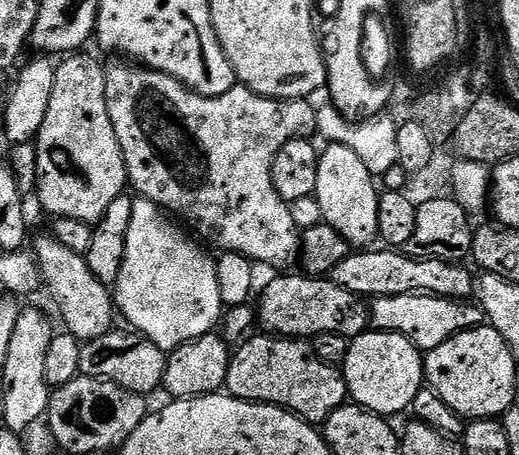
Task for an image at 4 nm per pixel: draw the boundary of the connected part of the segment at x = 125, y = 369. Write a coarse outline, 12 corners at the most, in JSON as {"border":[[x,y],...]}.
{"border":[[138,330],[82,344],[79,373],[151,397],[168,352]]}

